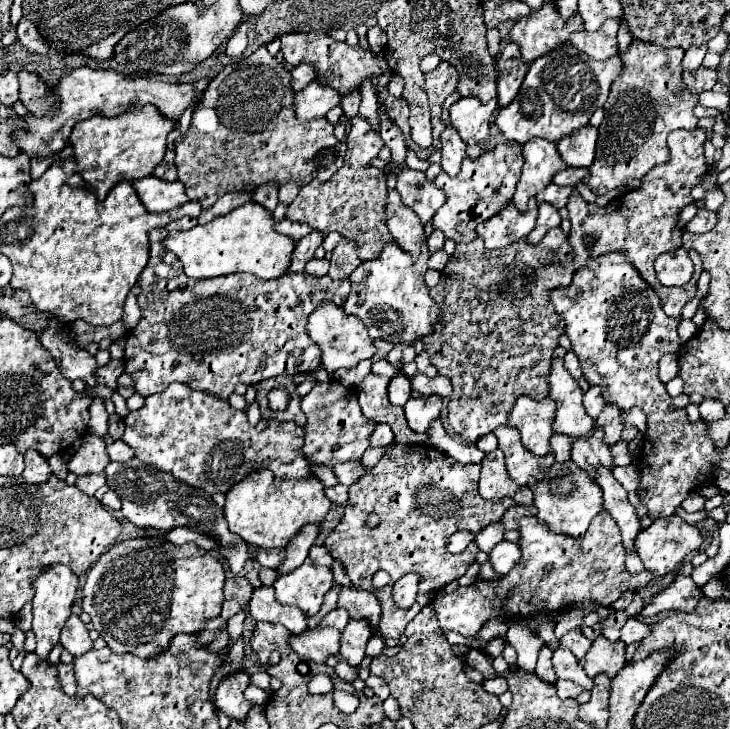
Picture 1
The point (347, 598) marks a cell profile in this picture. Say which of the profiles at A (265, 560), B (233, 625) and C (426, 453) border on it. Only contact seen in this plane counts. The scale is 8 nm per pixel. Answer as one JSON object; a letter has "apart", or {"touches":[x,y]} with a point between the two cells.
{"A":"apart","B":"apart","C":{"touches":[377,600]}}

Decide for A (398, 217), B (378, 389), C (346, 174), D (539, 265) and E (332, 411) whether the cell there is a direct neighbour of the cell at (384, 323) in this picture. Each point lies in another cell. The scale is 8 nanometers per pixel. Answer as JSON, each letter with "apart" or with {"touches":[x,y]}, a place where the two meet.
{"A":{"touches":[409,251]},"B":"apart","C":{"touches":[379,253]},"D":{"touches":[438,316]},"E":"apart"}

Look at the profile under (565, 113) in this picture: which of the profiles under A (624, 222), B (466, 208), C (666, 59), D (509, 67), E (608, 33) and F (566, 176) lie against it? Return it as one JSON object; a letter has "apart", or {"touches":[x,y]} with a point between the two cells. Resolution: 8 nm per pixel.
{"A":"apart","B":{"touches":[514,142]},"C":{"touches":[615,79]},"D":{"touches":[518,88]},"E":{"touches":[588,56]},"F":"apart"}

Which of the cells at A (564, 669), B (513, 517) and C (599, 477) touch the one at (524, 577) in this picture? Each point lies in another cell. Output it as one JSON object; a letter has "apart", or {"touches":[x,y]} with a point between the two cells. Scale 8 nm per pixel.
{"A":"apart","B":{"touches":[523,517]},"C":{"touches":[618,527]}}

